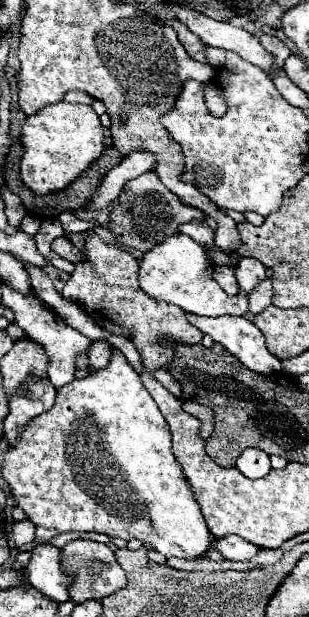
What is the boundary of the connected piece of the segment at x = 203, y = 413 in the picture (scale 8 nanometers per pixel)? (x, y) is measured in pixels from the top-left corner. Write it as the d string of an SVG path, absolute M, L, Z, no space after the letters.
M182 402L182 410L184 410L186 414L190 414L190 416L194 416L194 418L200 420L200 424L202 424L202 426L200 426L200 436L202 436L202 438L210 436L212 428L214 428L214 416L212 416L210 408L200 406L200 404L194 404L194 402Z

